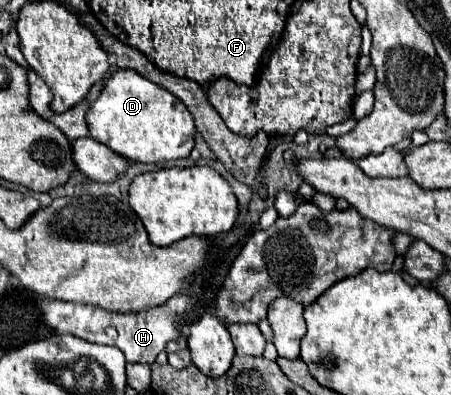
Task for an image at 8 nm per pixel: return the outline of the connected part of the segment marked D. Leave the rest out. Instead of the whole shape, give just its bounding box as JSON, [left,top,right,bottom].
[87,70,195,162]

